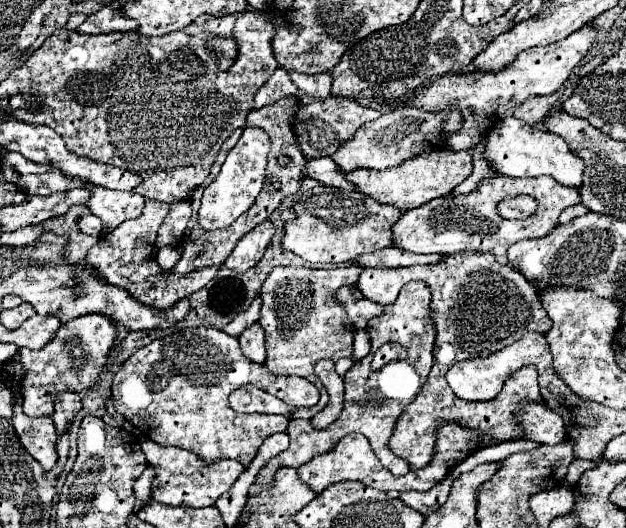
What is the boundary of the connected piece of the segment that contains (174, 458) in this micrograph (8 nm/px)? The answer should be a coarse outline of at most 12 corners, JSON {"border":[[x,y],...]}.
{"border":[[141,441],[155,469],[151,499],[214,505],[245,467],[205,465],[193,453]]}

